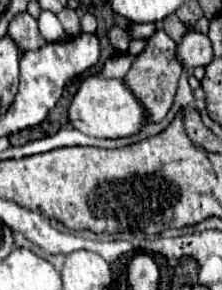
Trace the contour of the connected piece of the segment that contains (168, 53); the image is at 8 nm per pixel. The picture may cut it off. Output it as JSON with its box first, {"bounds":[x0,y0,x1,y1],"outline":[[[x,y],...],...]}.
{"bounds":[125,31,181,123],"outline":[[[155,31],[147,43],[147,49],[133,61],[125,83],[131,87],[135,97],[145,105],[149,113],[149,123],[159,123],[171,109],[177,93],[177,81],[181,77],[181,65],[175,59],[175,41],[163,31]]]}

